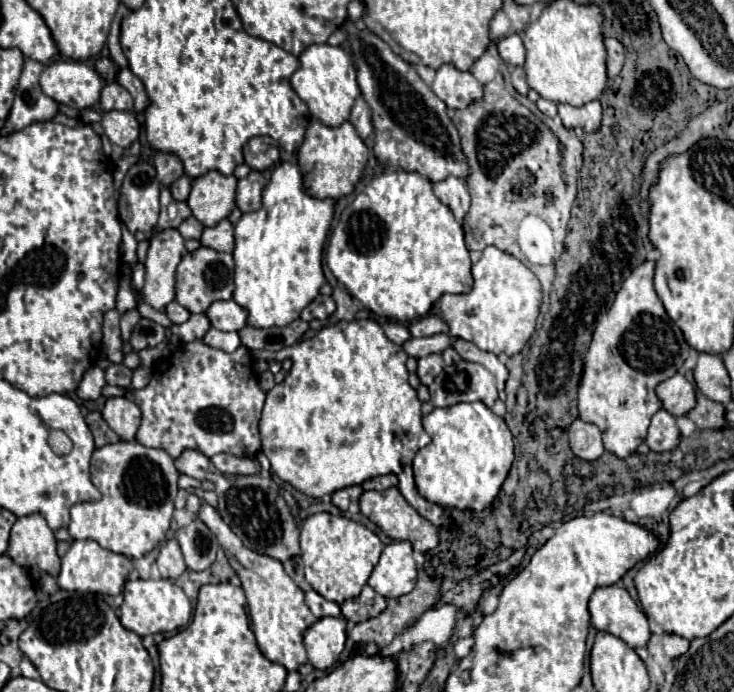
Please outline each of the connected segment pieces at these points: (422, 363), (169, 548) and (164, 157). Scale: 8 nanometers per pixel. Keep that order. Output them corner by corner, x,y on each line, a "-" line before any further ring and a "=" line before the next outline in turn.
440,354
424,356
424,358
418,360
418,370
416,370
416,374
418,374
418,378
420,378
422,384
430,386
432,380
442,372
442,366
444,366
444,362
442,362
442,356
440,356
=
176,538
168,540
168,542
160,548
160,556
158,556
156,564
158,564
158,568
160,568
162,578
178,580
178,578
184,574
186,564
184,564
184,558
182,558
182,552
180,552
180,544
176,544
=
156,152
154,166
156,166
156,172
158,172
158,180
166,186
170,186
174,180
178,180
184,174
182,160
176,154
170,154
170,152

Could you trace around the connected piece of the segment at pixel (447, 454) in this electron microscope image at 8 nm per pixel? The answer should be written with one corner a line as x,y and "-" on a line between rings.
460,402
426,414
424,430
432,436
432,442
414,456
418,492
444,508
474,512
490,508
514,462
514,438
504,418
496,416
486,404

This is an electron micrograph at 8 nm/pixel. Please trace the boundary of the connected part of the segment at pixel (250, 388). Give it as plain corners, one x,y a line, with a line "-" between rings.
194,340
192,344
184,344
172,356
162,360
152,374
152,380
142,390
128,390
126,398
138,404
142,410
142,424
136,434
136,440
150,448
164,448
172,458
180,456
184,450
198,450
204,456
214,456
220,452
246,458
256,456
260,452
260,434
258,422
264,408
266,392
260,388
258,378
252,370
254,356
248,348
240,346
236,352
228,354
224,350
216,350
202,340

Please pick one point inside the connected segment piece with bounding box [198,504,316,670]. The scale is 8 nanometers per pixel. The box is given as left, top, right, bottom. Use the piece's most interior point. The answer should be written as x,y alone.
279,616

